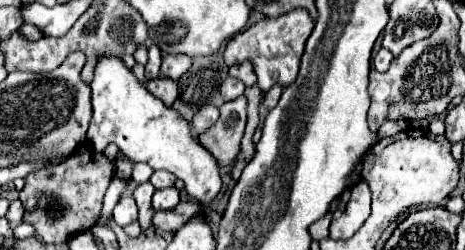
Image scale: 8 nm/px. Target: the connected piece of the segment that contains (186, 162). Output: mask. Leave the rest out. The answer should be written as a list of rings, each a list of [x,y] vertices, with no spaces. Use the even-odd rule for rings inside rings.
[[[98,56],[96,58],[96,68],[94,68],[94,80],[92,80],[92,106],[94,106],[94,116],[88,128],[88,142],[92,142],[96,152],[104,152],[108,144],[116,144],[120,152],[124,152],[130,160],[134,162],[146,162],[154,170],[168,170],[176,174],[176,178],[184,180],[184,188],[190,196],[194,196],[202,206],[210,204],[214,196],[222,188],[222,180],[218,174],[218,164],[214,156],[200,146],[194,136],[190,134],[190,124],[174,110],[162,104],[156,96],[152,96],[146,86],[142,86],[136,76],[126,68],[124,60],[118,56]]]

